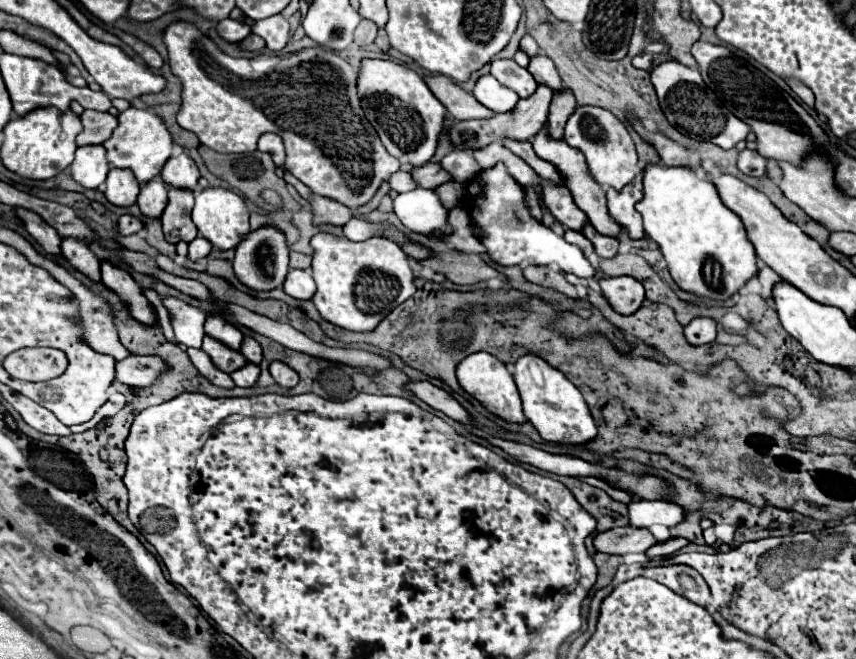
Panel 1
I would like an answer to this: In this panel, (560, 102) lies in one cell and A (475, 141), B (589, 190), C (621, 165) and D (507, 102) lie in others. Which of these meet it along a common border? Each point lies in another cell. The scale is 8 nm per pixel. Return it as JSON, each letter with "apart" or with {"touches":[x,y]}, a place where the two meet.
{"A":{"touches":[549,107]},"B":{"touches":[551,133]},"C":{"touches":[566,121]},"D":"apart"}

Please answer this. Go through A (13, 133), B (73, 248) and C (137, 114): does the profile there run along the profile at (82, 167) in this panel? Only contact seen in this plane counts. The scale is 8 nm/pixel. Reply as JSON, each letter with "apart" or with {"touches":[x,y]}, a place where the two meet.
{"A":{"touches":[73,157]},"B":"apart","C":{"touches":[106,155]}}

